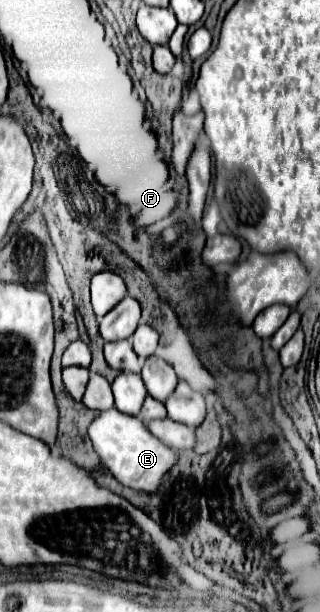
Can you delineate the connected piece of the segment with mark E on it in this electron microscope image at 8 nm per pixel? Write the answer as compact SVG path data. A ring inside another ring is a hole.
M118 409L100 411L88 427L88 437L104 467L122 485L138 491L156 491L156 487L162 483L162 477L176 463L176 451L172 451L160 439L156 439L138 417L120 413Z

